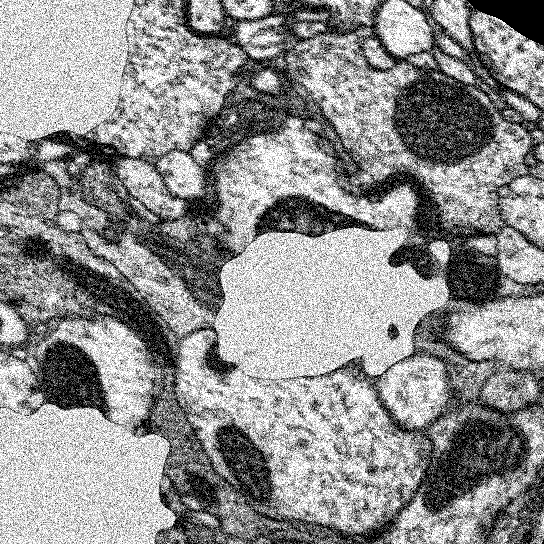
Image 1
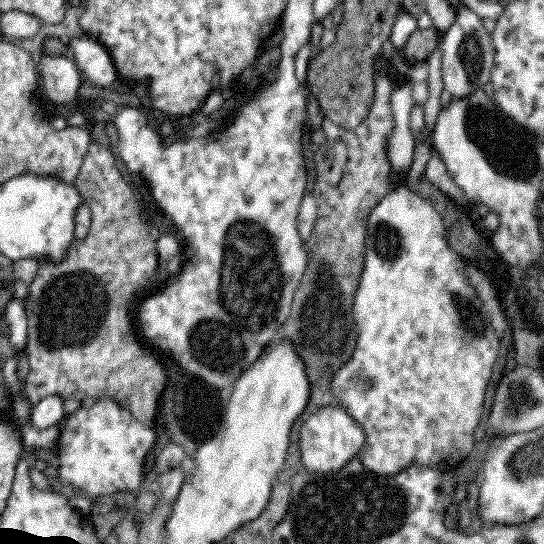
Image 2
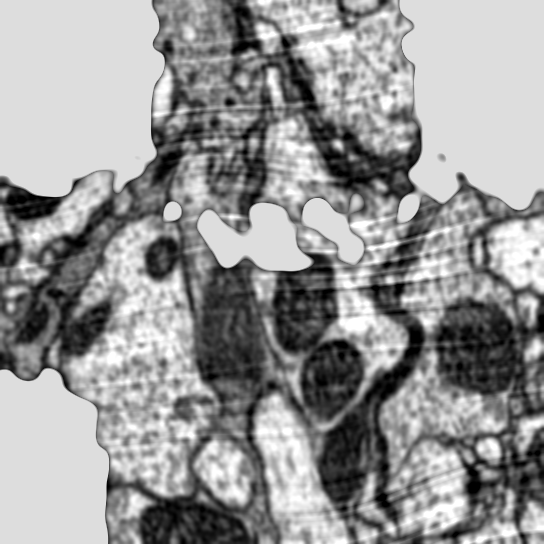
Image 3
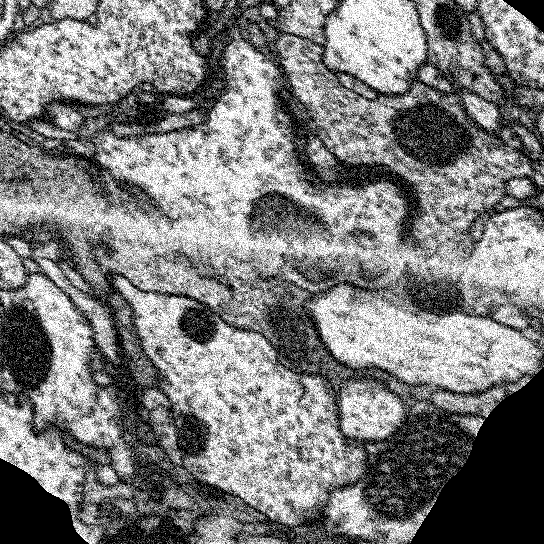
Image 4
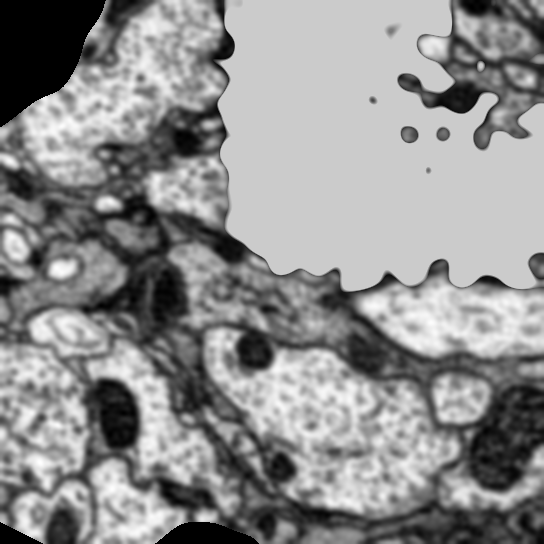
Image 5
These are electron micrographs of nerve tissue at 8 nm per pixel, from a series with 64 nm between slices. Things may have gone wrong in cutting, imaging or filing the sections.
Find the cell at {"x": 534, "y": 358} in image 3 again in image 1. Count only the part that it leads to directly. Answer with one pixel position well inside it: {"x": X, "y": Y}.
{"x": 451, "y": 66}

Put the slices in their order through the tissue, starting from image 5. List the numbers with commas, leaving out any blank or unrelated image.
5, 4, 2, 3, 1

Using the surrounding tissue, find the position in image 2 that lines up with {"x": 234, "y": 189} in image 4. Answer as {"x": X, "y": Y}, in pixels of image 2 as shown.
{"x": 247, "y": 192}

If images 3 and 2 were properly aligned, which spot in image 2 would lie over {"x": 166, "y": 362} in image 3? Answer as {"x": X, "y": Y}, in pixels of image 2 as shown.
{"x": 384, "y": 343}

